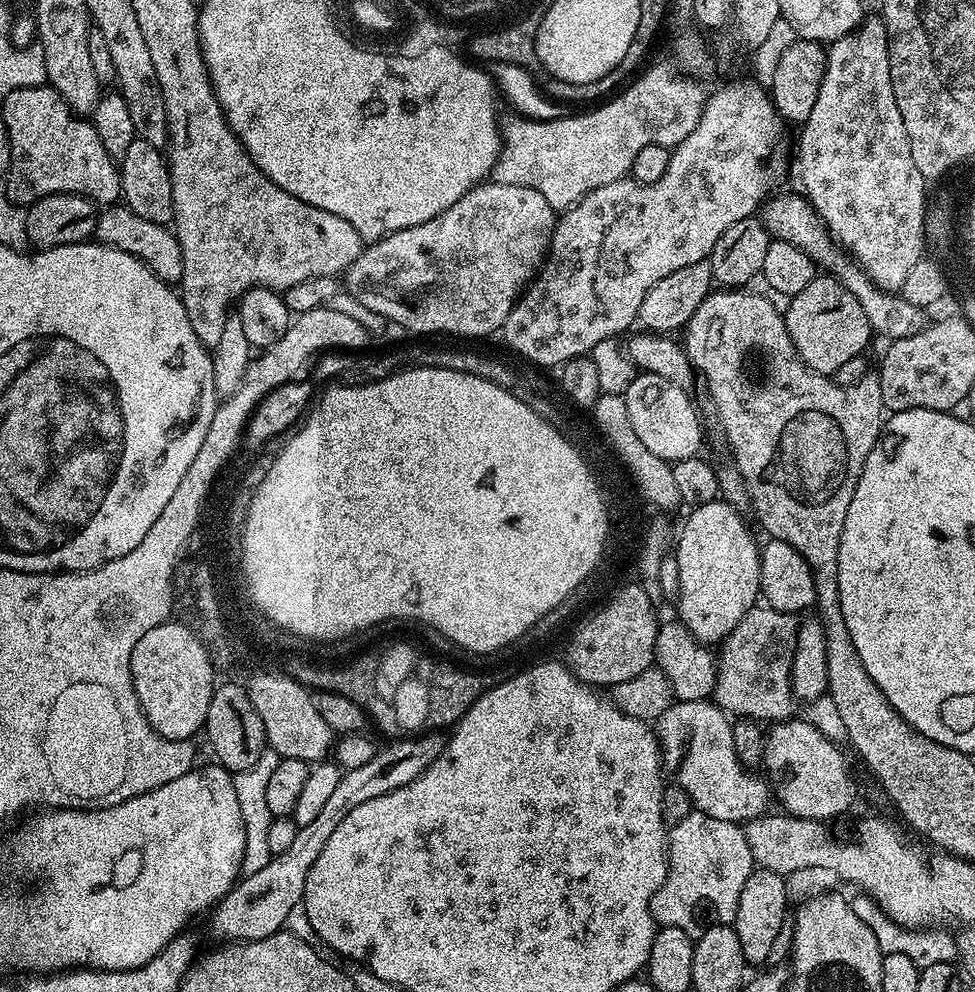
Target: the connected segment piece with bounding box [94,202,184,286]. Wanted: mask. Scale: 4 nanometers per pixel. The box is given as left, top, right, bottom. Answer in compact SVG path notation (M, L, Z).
M117 202L105 207L96 217L94 236L97 241L106 246L114 246L118 250L126 250L126 254L134 254L159 280L179 285L184 277L182 264L182 246L175 231L171 227L163 228L159 219L151 220L141 216L135 208Z

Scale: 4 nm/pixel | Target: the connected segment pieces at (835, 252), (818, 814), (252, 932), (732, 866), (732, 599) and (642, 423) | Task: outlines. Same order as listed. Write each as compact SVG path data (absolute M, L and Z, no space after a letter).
M792 192L786 193L785 196L775 196L773 195L762 208L762 221L768 235L798 246L816 263L817 269L827 270L838 282L842 282L842 286L846 286L846 290L850 290L850 294L854 294L854 298L862 302L862 310L866 310L866 318L877 337L885 336L885 341L891 342L898 338L910 338L923 331L926 327L925 309L911 305L900 294L880 291L868 279L868 275L859 264L849 259L844 249L836 243L824 220L813 210L807 198L800 194L795 196Z
M793 718L773 723L764 741L767 779L785 813L803 820L832 822L856 800L856 784L848 773L848 760L839 743L824 737L810 722Z
M424 734L413 735L412 737L416 736L413 740L404 740L405 738L393 739L391 742L388 742L385 748L384 746L381 747L370 762L365 763L361 767L341 771L338 787L334 789L330 799L327 800L326 807L314 817L314 822L306 822L297 827L294 834L294 843L289 849L283 854L273 856L270 862L266 862L266 866L262 866L262 870L258 870L258 874L244 876L224 895L224 899L220 901L211 913L211 915L213 914L213 934L221 936L221 941L224 942L247 942L249 940L270 938L276 932L281 931L287 925L292 911L301 907L304 891L306 890L306 874L310 874L310 866L314 866L314 862L318 859L318 854L322 854L322 849L326 846L327 840L330 839L330 834L334 834L334 829L342 823L342 818L346 818L346 814L350 814L350 810L355 810L358 806L362 806L362 802L370 802L370 798L382 798L382 794L390 794L390 790L398 790L402 786L414 782L414 778L421 776L440 757L441 752L445 751L446 740L443 735L420 735Z
M693 810L682 822L667 829L668 877L654 894L652 916L660 928L677 928L690 937L701 936L715 924L736 923L738 898L742 886L754 871L750 846L743 827L730 822L718 822Z
M717 498L714 502L706 502L702 506L692 508L689 511L689 516L684 520L684 529L680 532L680 541L677 544L675 541L674 544L674 555L678 562L678 582L680 583L680 595L678 597L680 613L678 613L678 619L681 624L685 624L688 627L692 637L700 641L701 644L709 646L719 645L730 633L736 631L738 622L742 622L742 618L746 618L746 614L751 608L757 607L758 597L762 592L762 548L759 543L756 545L756 540L752 537L751 530L748 529L739 512L741 511L735 505L729 504L723 498Z
M653 372L639 373L624 393L627 402L627 414L638 438L648 450L658 458L673 464L686 458L699 455L702 446L702 426L698 414L685 389L654 375Z

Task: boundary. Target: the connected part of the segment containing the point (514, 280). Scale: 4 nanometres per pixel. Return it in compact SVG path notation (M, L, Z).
M493 180L482 182L471 188L458 202L454 202L453 206L444 210L442 214L436 215L430 221L420 223L418 226L407 227L406 230L389 233L387 236L367 245L344 273L344 284L357 305L380 314L387 321L402 324L413 335L442 332L458 336L488 336L503 329L510 310L519 300L527 284L532 282L539 268L543 265L547 257L548 247L551 244L555 221L556 210L550 206L542 194L538 193L538 190L524 186L507 186L506 183L498 183Z

